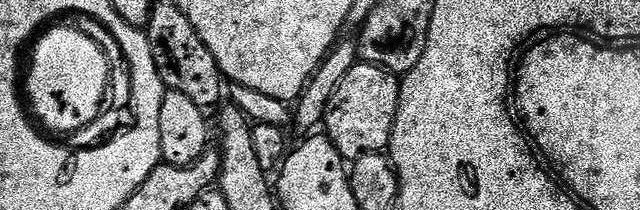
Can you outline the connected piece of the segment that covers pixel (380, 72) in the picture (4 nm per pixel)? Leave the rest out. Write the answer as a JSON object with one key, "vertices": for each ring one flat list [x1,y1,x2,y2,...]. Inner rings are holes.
{"vertices":[[357,61,356,66,346,72,342,84,338,84,338,88,334,88,334,96,330,96,322,123,323,133,334,144,341,158,355,160,364,154,379,154,389,149,400,103,400,84,401,79,397,75,369,62]]}

